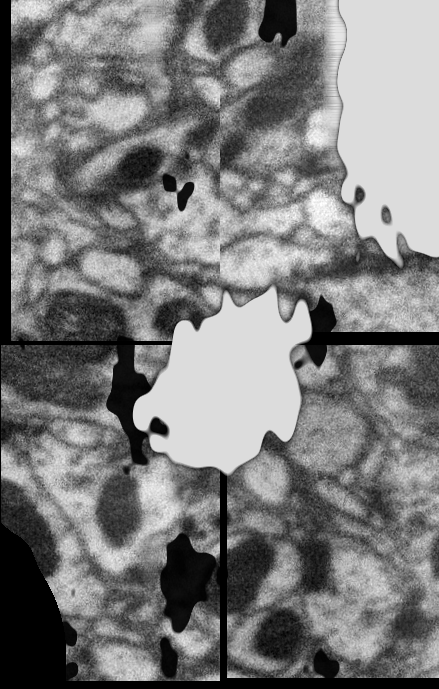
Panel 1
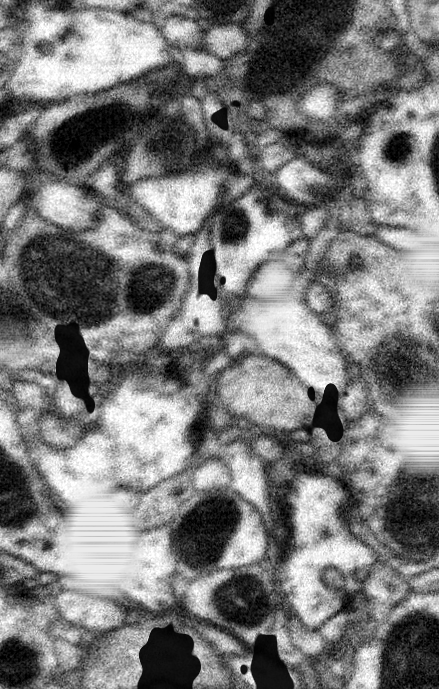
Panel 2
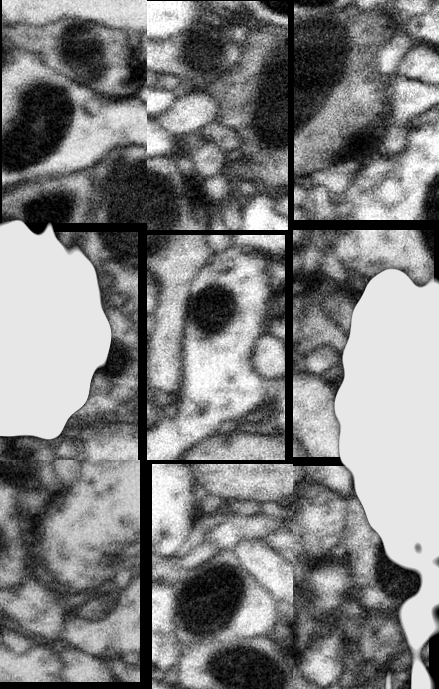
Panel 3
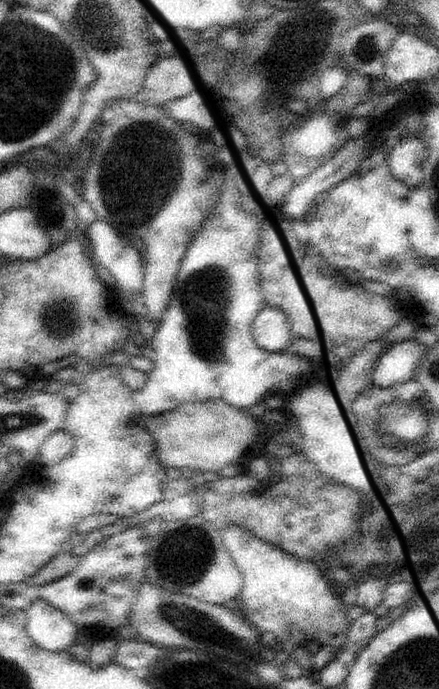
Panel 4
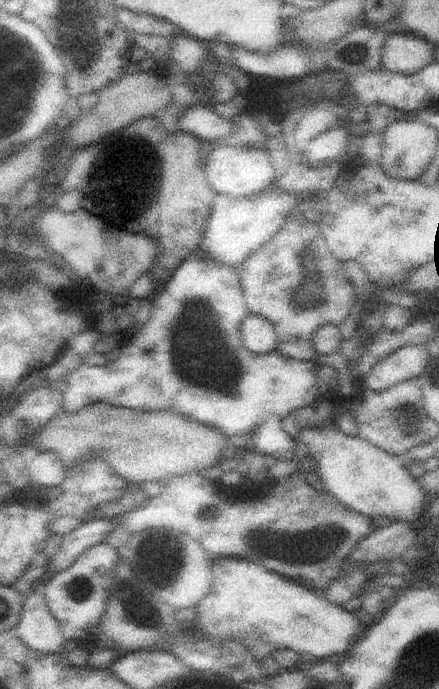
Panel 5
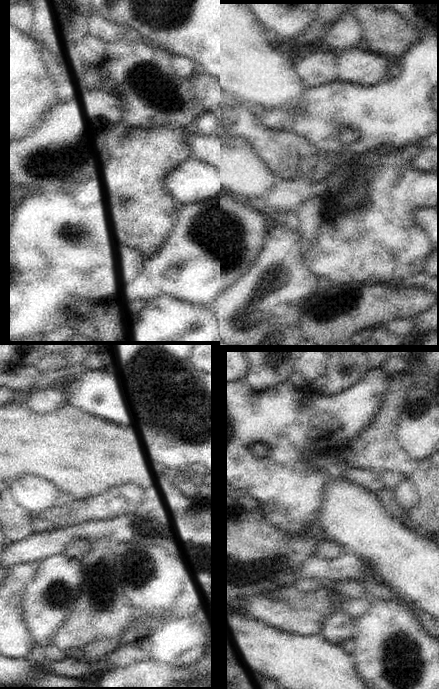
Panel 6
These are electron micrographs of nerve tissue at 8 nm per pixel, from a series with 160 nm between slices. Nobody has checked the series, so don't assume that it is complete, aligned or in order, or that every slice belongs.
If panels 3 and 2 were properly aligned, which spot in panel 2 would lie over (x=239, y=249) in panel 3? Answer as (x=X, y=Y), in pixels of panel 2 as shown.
(x=248, y=184)

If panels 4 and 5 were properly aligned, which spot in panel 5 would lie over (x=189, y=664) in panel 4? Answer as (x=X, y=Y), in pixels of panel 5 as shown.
(x=174, y=670)

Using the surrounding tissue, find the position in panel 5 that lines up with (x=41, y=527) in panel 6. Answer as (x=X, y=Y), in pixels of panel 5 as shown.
(x=57, y=519)

